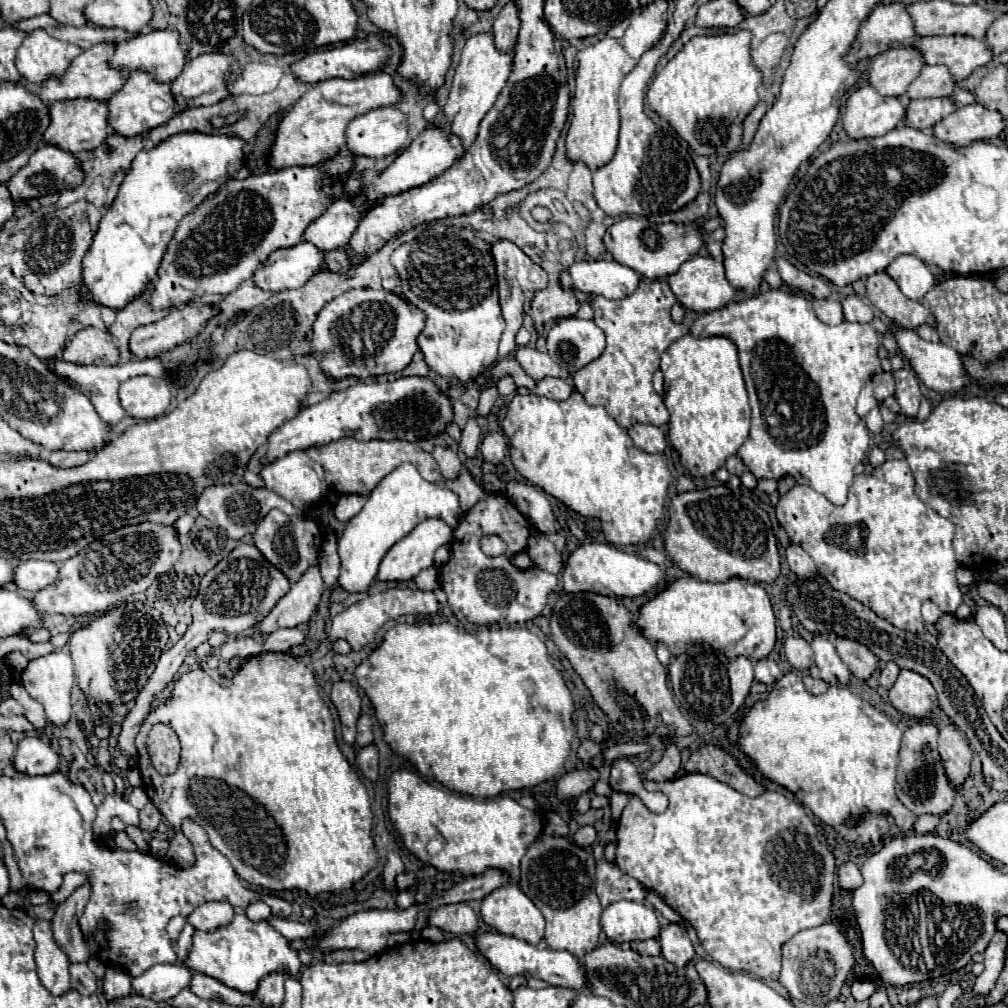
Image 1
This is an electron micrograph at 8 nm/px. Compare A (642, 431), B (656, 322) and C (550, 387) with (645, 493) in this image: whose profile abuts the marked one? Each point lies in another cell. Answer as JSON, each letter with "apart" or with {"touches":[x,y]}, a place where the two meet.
{"A":{"touches":[640,448]},"B":{"touches":[601,406]},"C":{"touches":[555,399]}}

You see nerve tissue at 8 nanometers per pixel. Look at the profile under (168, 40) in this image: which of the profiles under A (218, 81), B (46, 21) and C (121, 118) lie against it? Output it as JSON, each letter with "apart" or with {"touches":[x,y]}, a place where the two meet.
{"A":{"touches":[179,73]},"B":{"touches":[125,40]},"C":{"touches":[150,75]}}

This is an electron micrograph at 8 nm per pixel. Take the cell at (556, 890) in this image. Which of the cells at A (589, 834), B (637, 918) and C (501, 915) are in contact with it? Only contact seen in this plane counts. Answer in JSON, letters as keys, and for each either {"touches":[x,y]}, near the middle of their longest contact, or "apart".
{"A":{"touches":[578,846]},"B":{"touches":[600,924]},"C":{"touches":[535,906]}}

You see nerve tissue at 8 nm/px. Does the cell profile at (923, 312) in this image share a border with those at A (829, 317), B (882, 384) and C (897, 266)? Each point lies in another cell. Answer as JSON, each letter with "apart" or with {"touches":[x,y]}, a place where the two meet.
{"A":"apart","B":"apart","C":{"touches":[899,288]}}

